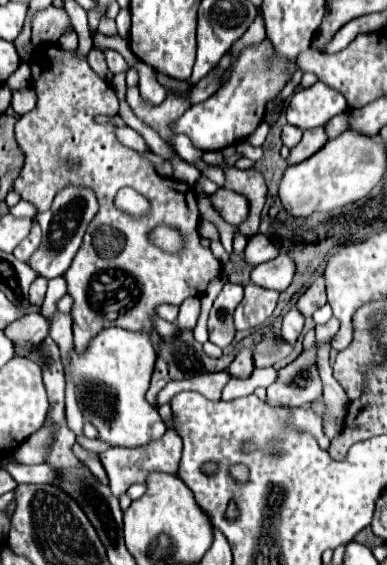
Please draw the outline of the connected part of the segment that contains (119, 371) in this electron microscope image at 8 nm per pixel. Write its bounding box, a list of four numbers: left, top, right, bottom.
[70,326,166,448]

